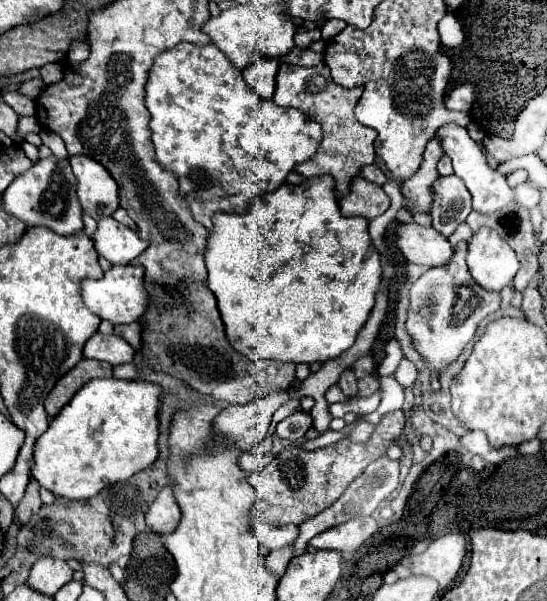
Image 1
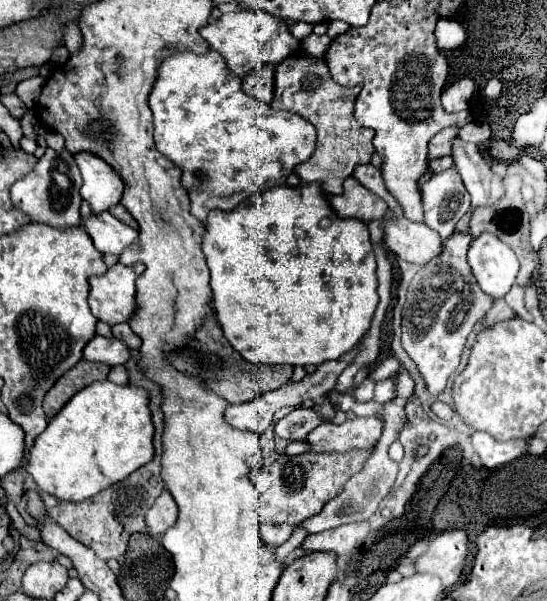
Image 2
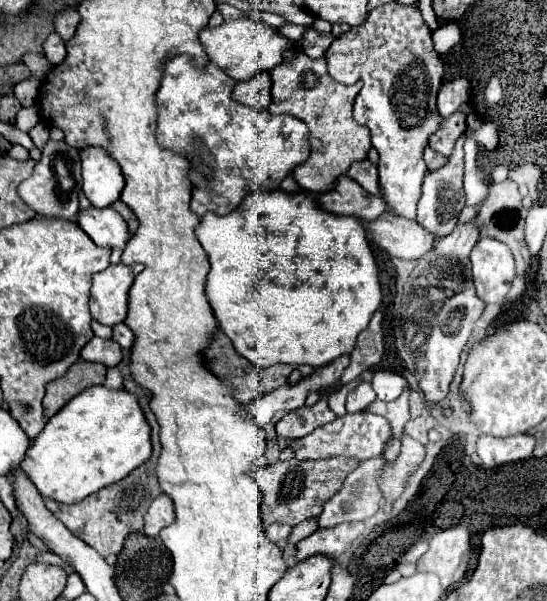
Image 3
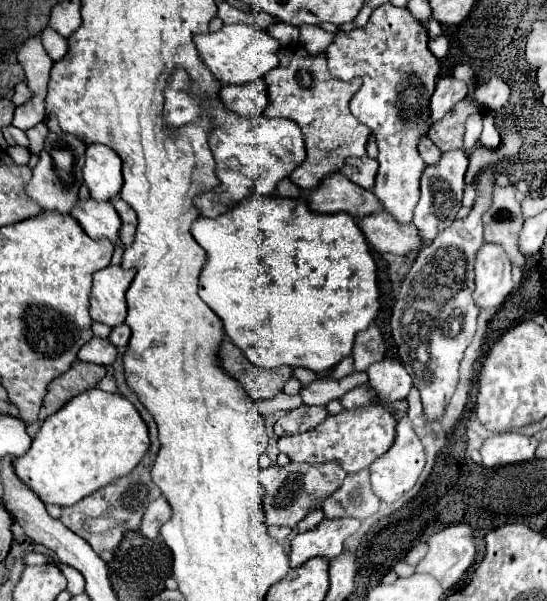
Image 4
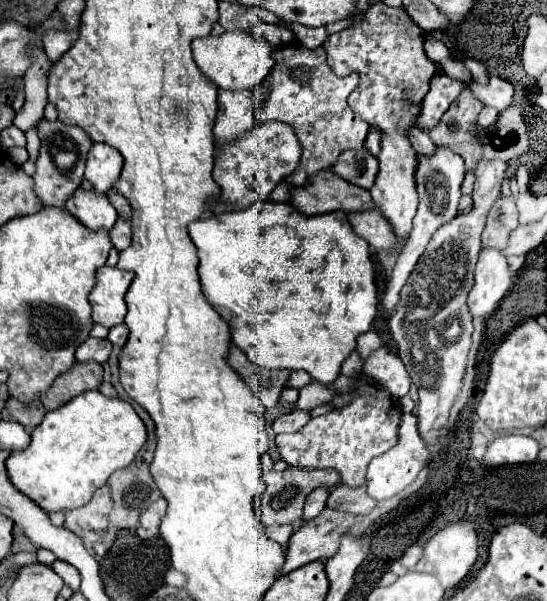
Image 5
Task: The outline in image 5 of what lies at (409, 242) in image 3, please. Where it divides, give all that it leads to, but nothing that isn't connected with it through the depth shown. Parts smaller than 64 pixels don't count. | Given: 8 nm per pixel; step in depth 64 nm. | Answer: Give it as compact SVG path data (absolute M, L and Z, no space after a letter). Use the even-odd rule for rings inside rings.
M366 210L358 214L348 214L348 220L354 228L354 232L364 238L372 248L394 248L396 246L396 236L390 226L390 222L382 216L380 210Z

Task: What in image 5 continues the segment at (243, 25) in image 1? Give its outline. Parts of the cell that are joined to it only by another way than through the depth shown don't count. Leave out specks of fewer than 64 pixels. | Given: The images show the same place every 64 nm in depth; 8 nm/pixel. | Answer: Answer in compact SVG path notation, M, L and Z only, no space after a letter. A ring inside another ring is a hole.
M248 30L224 32L218 38L198 38L192 42L192 54L202 74L220 90L254 90L262 82L262 78L274 68L272 46L260 42Z

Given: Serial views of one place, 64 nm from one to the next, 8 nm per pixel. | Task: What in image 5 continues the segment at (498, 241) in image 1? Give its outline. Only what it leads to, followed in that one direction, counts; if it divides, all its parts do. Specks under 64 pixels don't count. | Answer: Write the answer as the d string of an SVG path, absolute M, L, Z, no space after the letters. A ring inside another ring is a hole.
M484 248L476 264L474 286L468 294L470 314L474 318L492 314L498 308L500 300L506 296L506 292L512 288L512 280L514 278L506 258L494 248Z

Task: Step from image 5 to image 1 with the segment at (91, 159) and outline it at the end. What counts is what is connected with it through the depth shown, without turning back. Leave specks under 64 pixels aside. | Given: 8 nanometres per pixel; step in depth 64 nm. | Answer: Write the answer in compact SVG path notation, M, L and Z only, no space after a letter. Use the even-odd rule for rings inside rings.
M70 156L74 176L78 178L78 198L82 208L100 220L110 216L118 208L118 184L110 178L110 172L88 156Z

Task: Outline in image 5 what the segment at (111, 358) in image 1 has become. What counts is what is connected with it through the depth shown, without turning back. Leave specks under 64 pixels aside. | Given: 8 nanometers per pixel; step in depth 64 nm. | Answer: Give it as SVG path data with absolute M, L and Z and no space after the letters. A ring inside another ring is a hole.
M88 338L86 342L82 342L82 346L78 346L76 350L76 360L78 362L98 362L104 364L110 356L112 344L108 340L98 340L98 338Z

